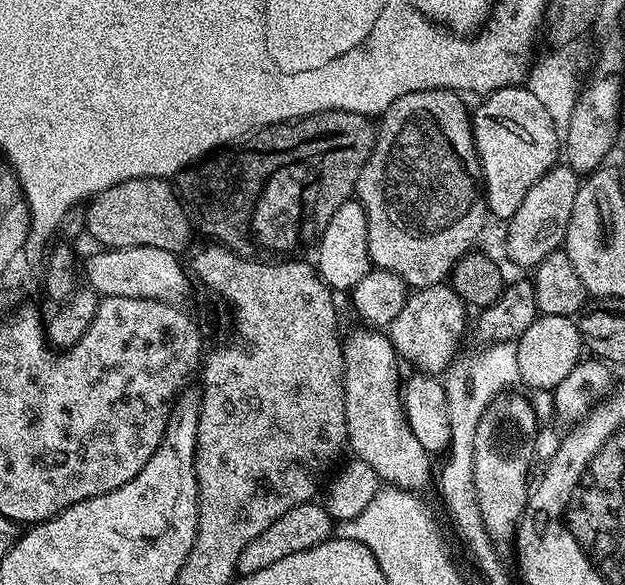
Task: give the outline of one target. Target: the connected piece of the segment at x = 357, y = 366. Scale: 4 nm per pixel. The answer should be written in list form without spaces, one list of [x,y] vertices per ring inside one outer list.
[[[364,330],[368,332],[356,332],[352,337],[347,337],[346,343],[343,345],[344,350],[344,393],[346,394],[346,420],[348,422],[348,444],[350,448],[353,448],[355,455],[359,459],[364,460],[371,466],[379,479],[383,481],[385,485],[395,486],[401,490],[420,490],[416,488],[424,488],[428,484],[428,479],[433,479],[434,468],[432,472],[432,464],[430,461],[430,453],[428,453],[422,446],[422,443],[418,442],[418,438],[411,432],[410,426],[407,424],[404,417],[404,408],[401,404],[401,389],[402,389],[402,375],[400,376],[400,368],[396,365],[398,361],[398,353],[392,341],[388,339],[387,335],[380,330]]]

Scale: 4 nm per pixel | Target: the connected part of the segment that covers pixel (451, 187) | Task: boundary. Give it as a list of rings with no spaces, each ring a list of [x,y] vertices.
[[[427,88],[421,92],[402,94],[402,98],[395,100],[379,117],[376,145],[366,162],[366,166],[362,166],[360,177],[356,183],[354,196],[360,201],[366,214],[366,242],[373,268],[381,268],[390,274],[398,274],[398,278],[402,278],[412,290],[445,283],[451,277],[452,268],[459,258],[475,245],[472,243],[479,238],[480,231],[484,228],[484,219],[489,219],[490,216],[488,202],[484,199],[480,159],[476,153],[476,143],[472,137],[470,108],[464,105],[464,100],[465,97],[461,93],[453,92],[450,88]]]

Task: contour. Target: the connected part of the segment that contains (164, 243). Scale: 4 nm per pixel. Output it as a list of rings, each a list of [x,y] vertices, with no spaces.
[[[147,176],[146,178],[130,178],[126,182],[118,182],[114,186],[110,186],[106,190],[102,190],[100,195],[93,196],[91,199],[87,201],[86,207],[88,207],[88,213],[84,216],[84,224],[88,227],[88,232],[93,236],[94,239],[97,240],[99,247],[101,249],[107,250],[109,248],[129,248],[130,246],[134,246],[137,244],[138,246],[154,246],[155,248],[161,248],[162,250],[166,250],[167,252],[176,252],[177,250],[181,250],[180,248],[184,248],[188,244],[188,239],[192,236],[192,228],[194,232],[194,224],[190,219],[185,207],[180,203],[173,185],[169,183],[167,179],[161,178],[159,176]]]

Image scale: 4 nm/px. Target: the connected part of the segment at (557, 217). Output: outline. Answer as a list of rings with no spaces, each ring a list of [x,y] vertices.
[[[557,162],[549,168],[522,198],[518,210],[507,221],[508,256],[513,265],[521,269],[535,269],[550,253],[557,251],[564,243],[564,236],[570,226],[570,214],[574,214],[574,198],[578,198],[581,177],[567,162]]]

